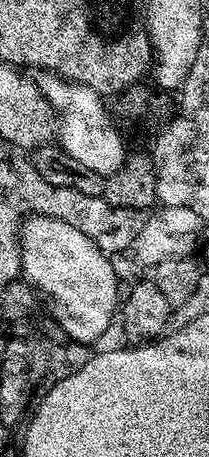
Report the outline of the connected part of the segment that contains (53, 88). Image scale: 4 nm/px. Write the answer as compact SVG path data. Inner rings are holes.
M38 72L35 80L53 111L55 133L58 138L61 136L61 149L79 163L84 163L90 171L99 171L99 175L105 178L119 171L127 160L125 141L121 138L121 129L110 112L106 98L91 91L91 87L68 81L66 77L58 77L55 73Z

